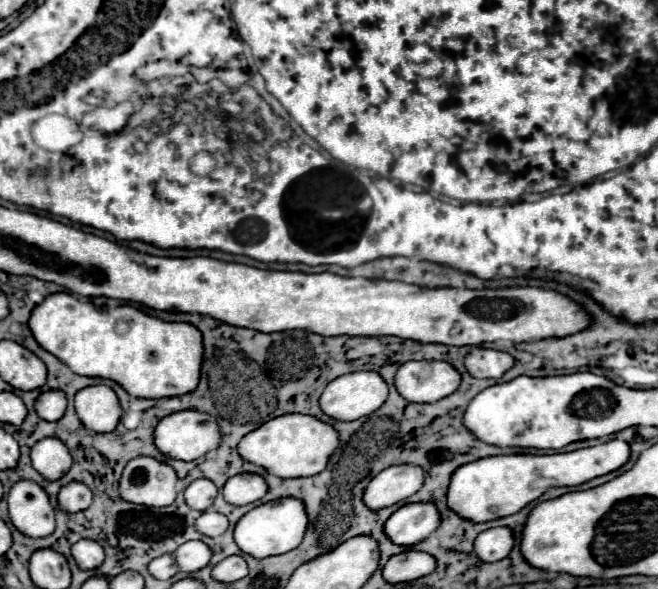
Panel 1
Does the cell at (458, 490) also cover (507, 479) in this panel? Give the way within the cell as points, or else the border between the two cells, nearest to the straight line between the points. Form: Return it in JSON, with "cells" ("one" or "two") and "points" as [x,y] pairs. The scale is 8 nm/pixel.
{"cells":"one","points":[[484,482]]}

